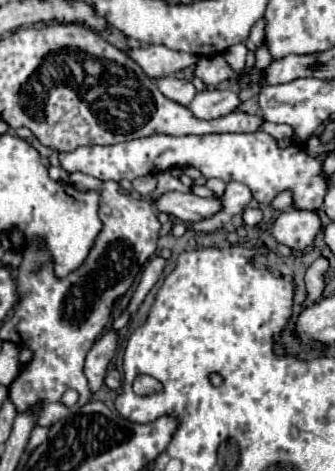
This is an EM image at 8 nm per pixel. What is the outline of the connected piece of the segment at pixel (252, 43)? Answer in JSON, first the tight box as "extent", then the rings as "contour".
{"extent":[246,20,264,52],"contour":[[[258,20],[254,26],[252,26],[252,30],[250,30],[250,34],[248,34],[248,38],[246,38],[246,48],[248,50],[252,50],[252,52],[256,52],[262,44],[264,44],[264,20]]]}

